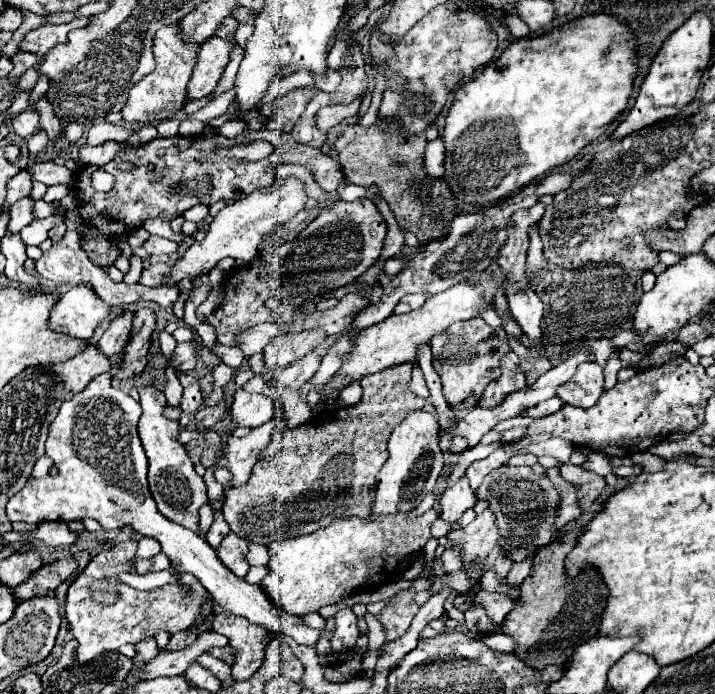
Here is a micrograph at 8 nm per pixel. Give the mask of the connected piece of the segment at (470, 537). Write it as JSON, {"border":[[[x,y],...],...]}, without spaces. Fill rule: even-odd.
{"border":[[[484,510],[472,524],[464,528],[450,530],[448,538],[462,546],[460,554],[464,558],[464,566],[476,560],[482,562],[482,572],[486,568],[496,568],[500,578],[504,578],[512,568],[512,560],[500,554],[500,530],[492,510]]]}

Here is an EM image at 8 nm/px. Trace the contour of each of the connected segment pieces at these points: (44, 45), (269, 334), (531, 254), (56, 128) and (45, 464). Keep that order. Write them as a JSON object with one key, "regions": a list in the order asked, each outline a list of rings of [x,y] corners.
{"regions":[[[[82,16],[82,18],[76,18],[76,20],[72,20],[68,24],[60,24],[60,26],[52,26],[52,24],[50,26],[40,26],[40,28],[26,34],[26,38],[20,44],[20,50],[36,52],[38,56],[44,56],[54,46],[64,44],[70,30],[84,28],[88,22],[92,22],[92,16]]],[[[260,324],[238,336],[238,342],[240,342],[238,348],[248,358],[256,352],[264,352],[264,348],[278,336],[282,336],[282,332],[278,330],[278,324]]],[[[538,224],[530,226],[530,248],[528,248],[528,274],[538,274],[540,270],[546,270],[548,262],[544,262],[542,256],[542,240],[538,234]]],[[[40,98],[34,106],[34,110],[40,112],[40,126],[48,132],[50,140],[52,142],[60,142],[60,136],[62,136],[62,124],[60,120],[56,118],[56,114],[52,112],[52,106],[46,98]]],[[[46,455],[41,456],[35,463],[31,476],[34,478],[40,478],[48,475],[51,467],[53,466],[53,461]]]]}

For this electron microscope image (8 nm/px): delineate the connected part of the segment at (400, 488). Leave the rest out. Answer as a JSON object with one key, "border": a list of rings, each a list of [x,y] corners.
{"border":[[[414,410],[408,412],[406,418],[392,430],[388,442],[388,460],[378,472],[378,492],[372,504],[372,518],[380,514],[394,514],[394,512],[410,512],[414,510],[422,496],[434,490],[434,484],[442,472],[444,460],[438,448],[438,418],[434,412],[428,410]]]}

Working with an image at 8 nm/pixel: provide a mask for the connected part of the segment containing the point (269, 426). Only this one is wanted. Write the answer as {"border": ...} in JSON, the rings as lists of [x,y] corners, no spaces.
{"border":[[[274,418],[274,420],[266,422],[264,426],[252,430],[244,438],[230,436],[228,446],[226,446],[224,452],[226,452],[226,458],[228,458],[228,470],[232,470],[234,480],[230,484],[226,484],[224,488],[228,488],[228,486],[240,486],[240,484],[244,484],[250,478],[252,466],[260,460],[260,454],[268,446],[274,428],[284,430],[286,428],[284,418],[280,418],[280,420]]]}

